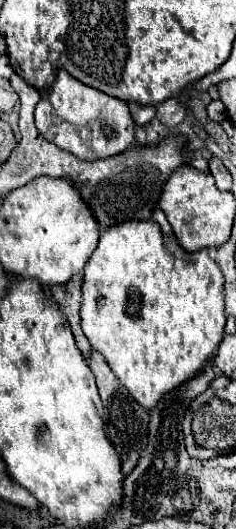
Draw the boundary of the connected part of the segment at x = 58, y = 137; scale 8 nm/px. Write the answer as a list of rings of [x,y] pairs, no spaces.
[[[59,73],[55,85],[41,91],[41,99],[35,109],[35,125],[49,143],[75,155],[79,161],[119,155],[135,141],[135,123],[129,115],[127,103],[81,85],[69,73]]]

